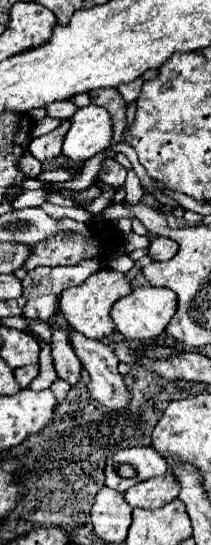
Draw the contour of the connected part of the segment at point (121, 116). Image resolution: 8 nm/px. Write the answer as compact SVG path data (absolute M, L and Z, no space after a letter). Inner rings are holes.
M117 88L93 90L93 92L89 92L89 98L91 98L91 104L103 106L111 112L113 132L115 132L113 134L113 144L117 144L123 136L123 130L125 130L125 110L127 110L125 100L121 100L121 94L117 92Z

